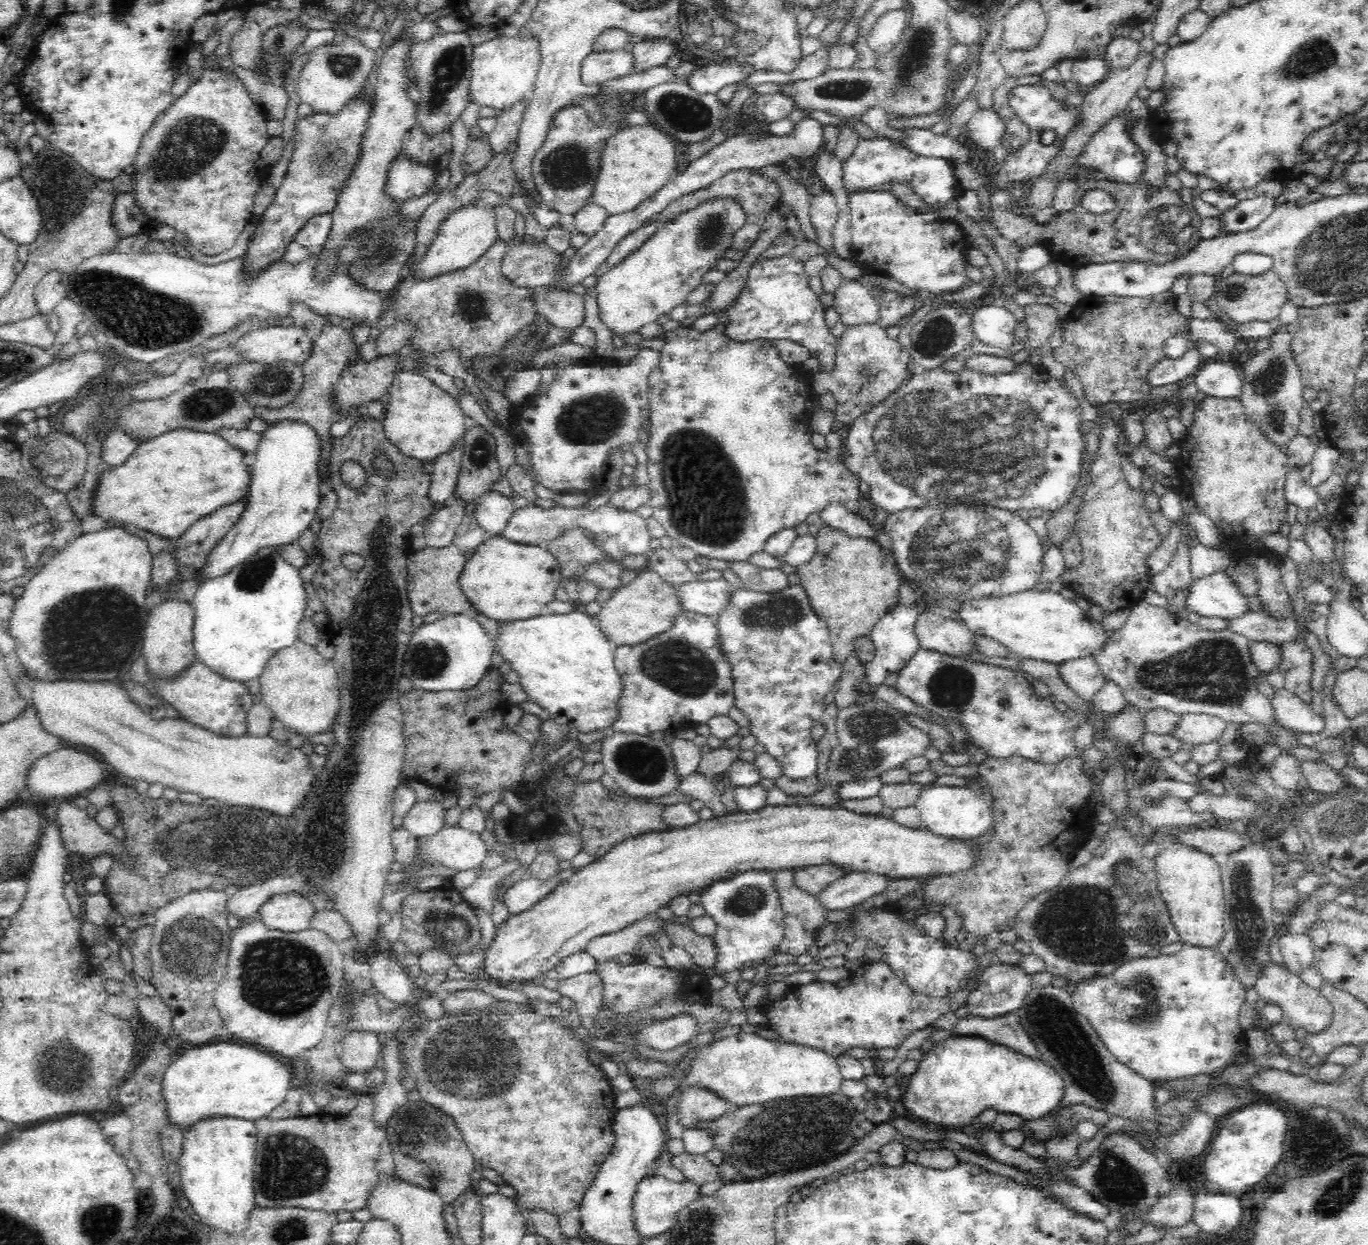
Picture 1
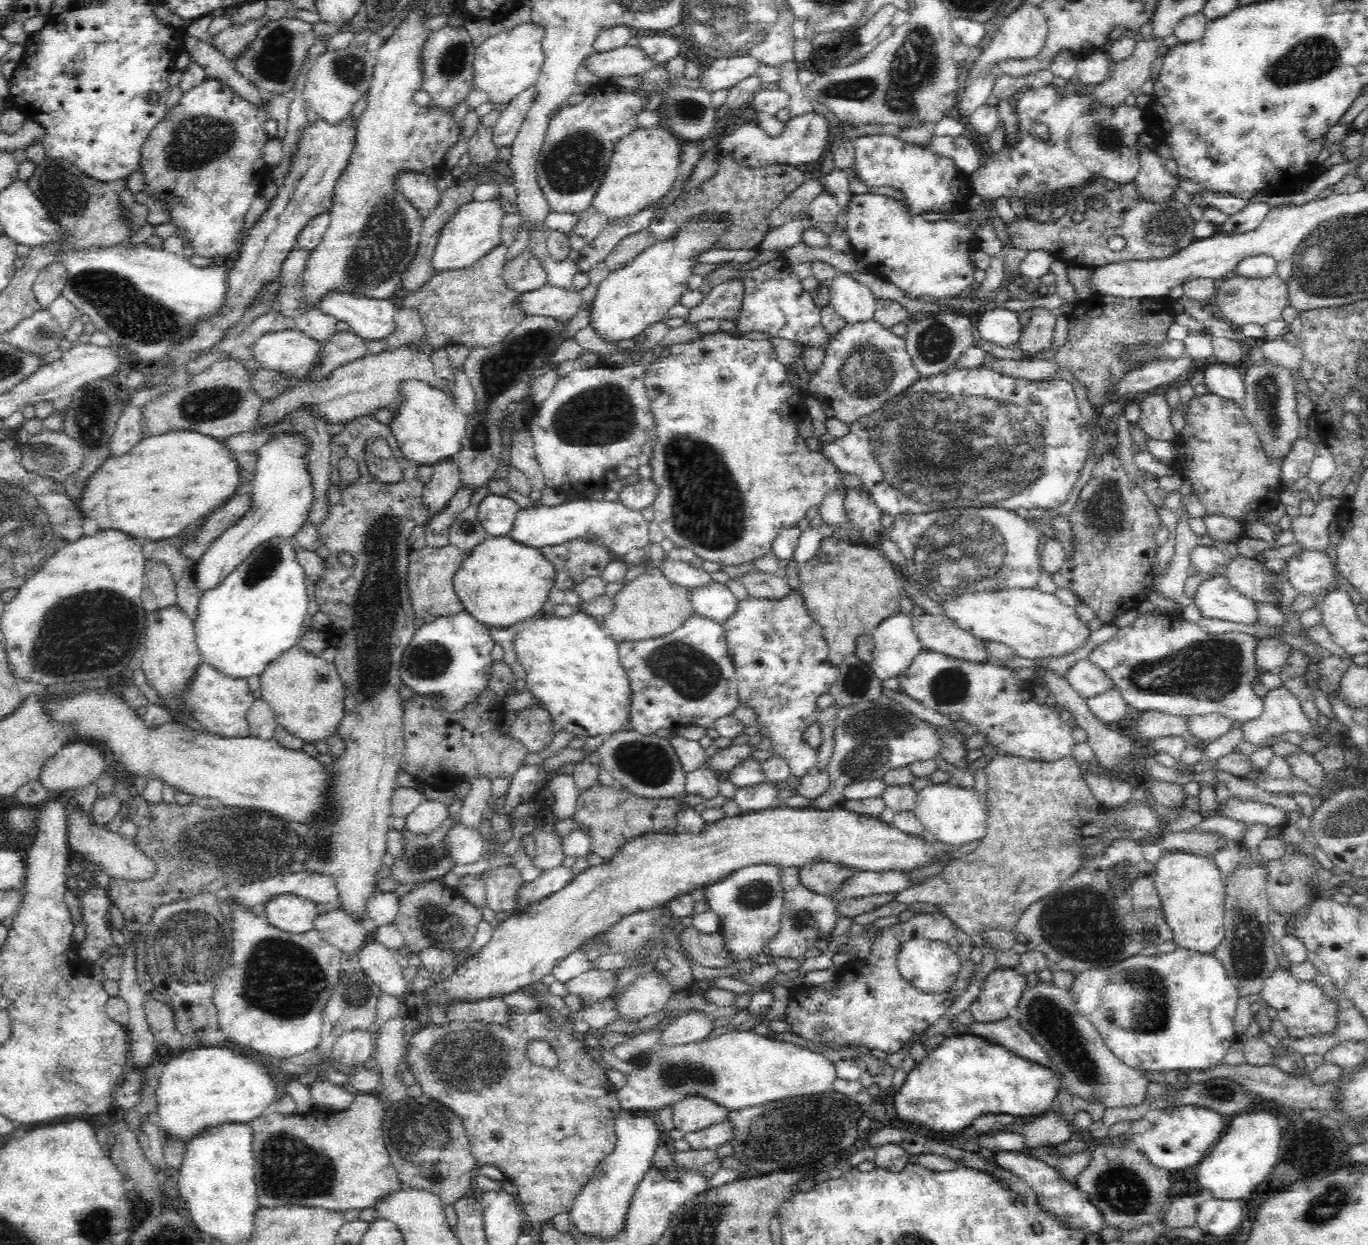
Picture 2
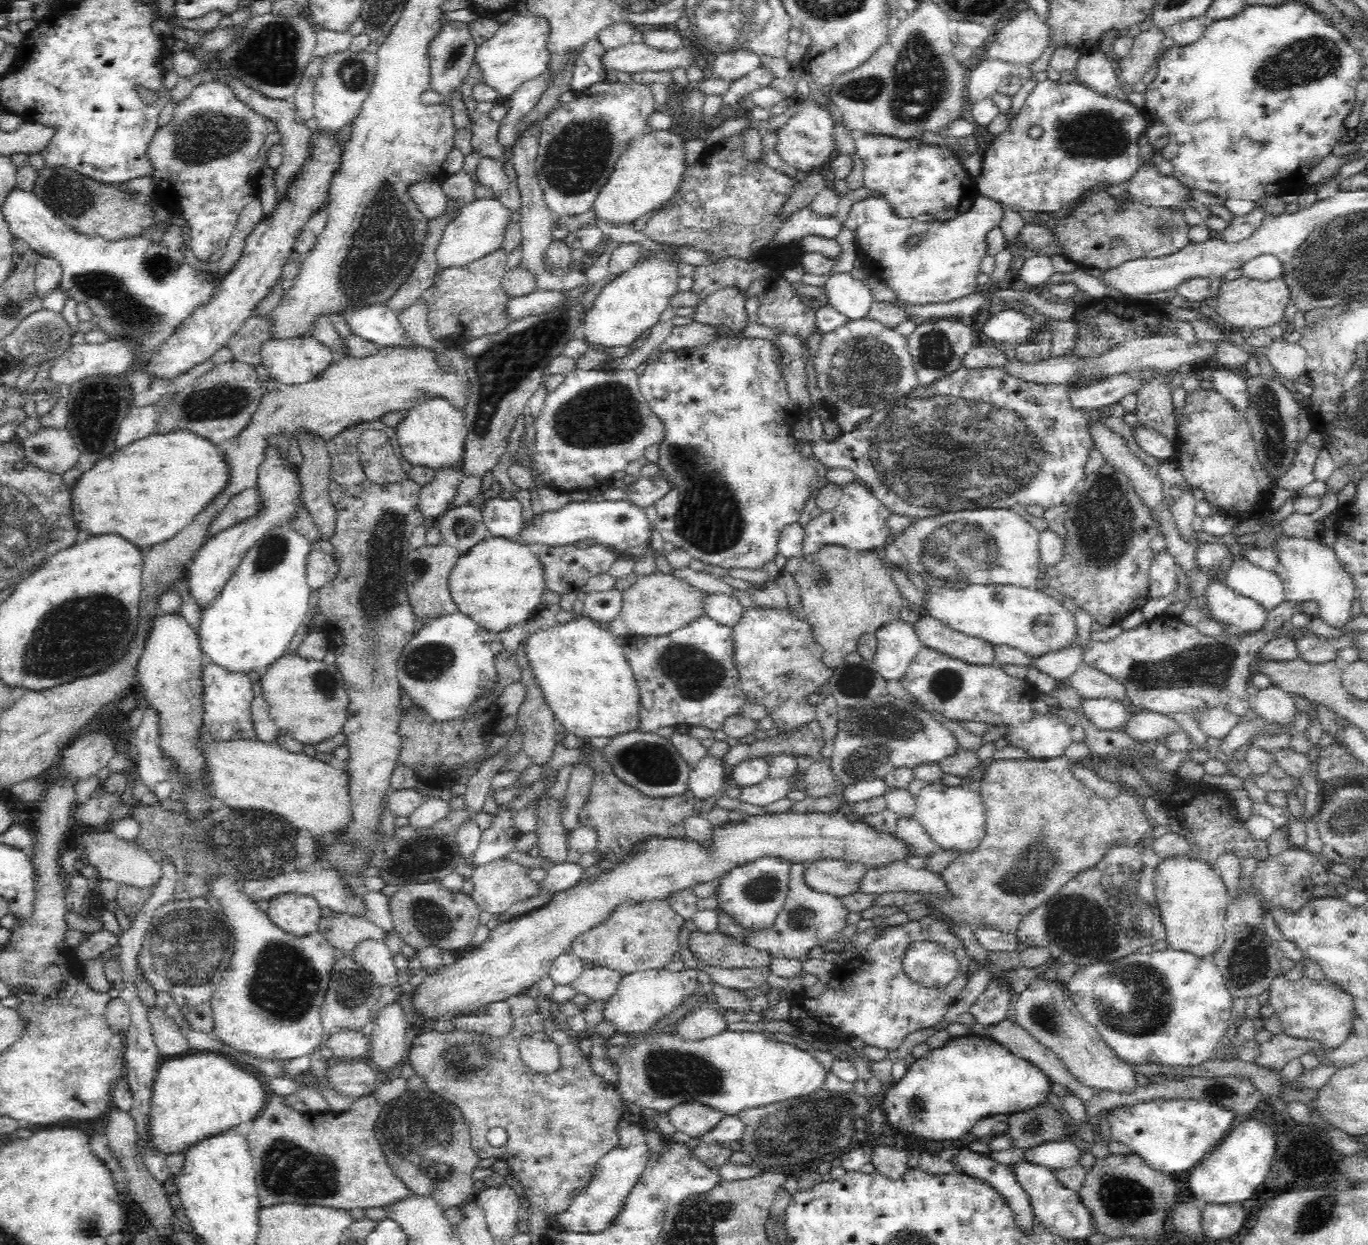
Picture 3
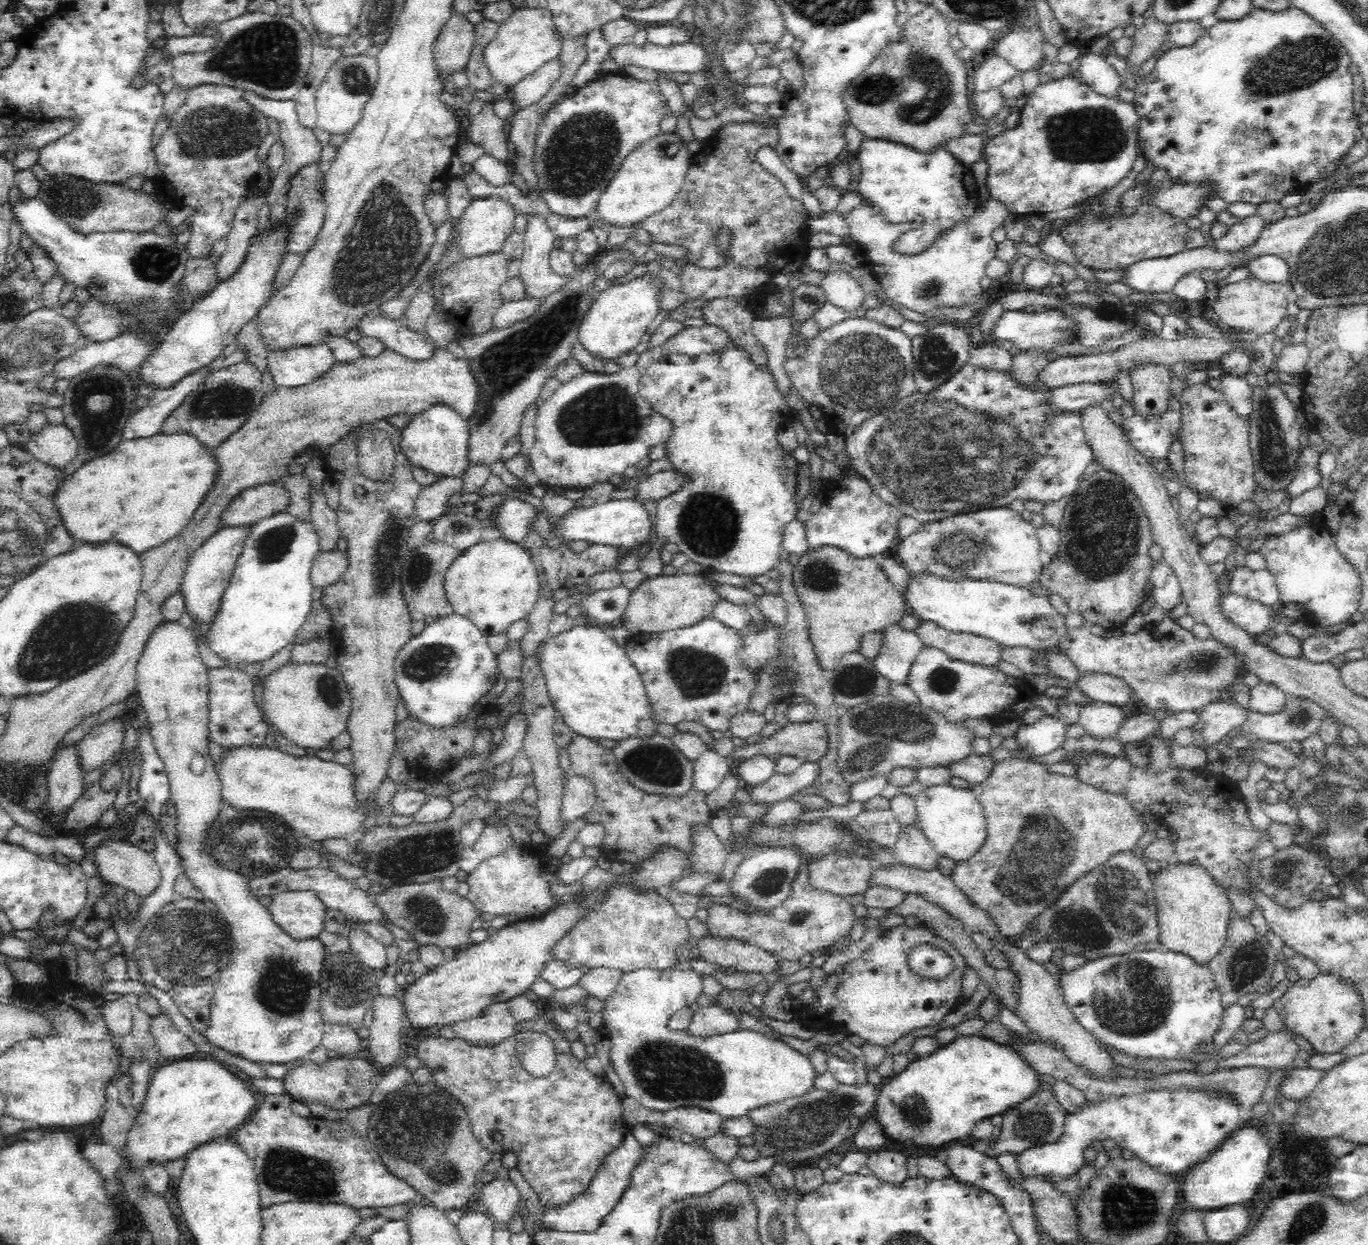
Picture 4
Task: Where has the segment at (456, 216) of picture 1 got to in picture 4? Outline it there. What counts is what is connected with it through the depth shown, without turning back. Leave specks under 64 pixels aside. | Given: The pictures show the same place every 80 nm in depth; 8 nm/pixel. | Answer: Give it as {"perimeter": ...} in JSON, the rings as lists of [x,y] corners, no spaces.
{"perimeter":[[[488,196],[482,199],[475,199],[462,214],[461,226],[455,229],[452,236],[459,240],[463,257],[482,256],[501,252],[506,240],[514,233],[514,219],[517,216],[515,208],[505,199],[498,196]]]}

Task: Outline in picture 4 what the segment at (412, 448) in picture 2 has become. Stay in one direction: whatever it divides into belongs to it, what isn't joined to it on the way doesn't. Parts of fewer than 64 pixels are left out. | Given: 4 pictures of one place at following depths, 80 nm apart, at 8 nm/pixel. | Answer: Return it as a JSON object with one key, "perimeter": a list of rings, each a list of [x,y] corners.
{"perimeter":[[[430,406],[428,410],[412,415],[410,424],[402,429],[402,452],[412,466],[427,469],[438,478],[461,478],[470,465],[468,458],[470,429],[455,410],[449,406]]]}

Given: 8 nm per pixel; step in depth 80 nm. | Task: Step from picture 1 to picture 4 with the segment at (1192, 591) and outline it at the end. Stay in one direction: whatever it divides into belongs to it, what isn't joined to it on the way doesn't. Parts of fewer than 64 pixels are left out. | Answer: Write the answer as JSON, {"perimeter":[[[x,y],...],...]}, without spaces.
{"perimeter":[[[1230,592],[1223,594],[1222,609],[1230,621],[1250,636],[1263,638],[1271,627],[1275,627],[1273,609],[1248,597]]]}

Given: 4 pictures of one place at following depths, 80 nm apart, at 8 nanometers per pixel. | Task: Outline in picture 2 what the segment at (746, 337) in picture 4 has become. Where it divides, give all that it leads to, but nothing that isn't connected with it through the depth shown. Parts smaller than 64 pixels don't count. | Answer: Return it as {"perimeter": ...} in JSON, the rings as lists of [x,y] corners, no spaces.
{"perimeter":[[[742,281],[718,284],[697,306],[689,310],[686,320],[693,323],[704,320],[732,320],[736,323],[744,298],[744,289]]]}

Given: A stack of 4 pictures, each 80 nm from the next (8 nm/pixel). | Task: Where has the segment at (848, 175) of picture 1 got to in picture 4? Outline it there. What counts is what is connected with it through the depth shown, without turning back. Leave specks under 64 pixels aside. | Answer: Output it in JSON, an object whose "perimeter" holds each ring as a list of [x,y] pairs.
{"perimeter":[[[865,137],[857,150],[858,164],[861,167],[861,177],[856,186],[862,204],[874,211],[878,211],[882,221],[890,224],[903,224],[913,221],[920,216],[922,222],[917,229],[908,230],[900,234],[892,242],[892,253],[900,257],[918,256],[926,249],[930,249],[944,234],[953,230],[956,226],[972,219],[977,214],[979,203],[979,188],[974,181],[975,177],[969,166],[960,159],[956,159],[950,151],[942,148],[934,154],[922,154],[906,145],[899,145],[894,142],[870,139]]]}

